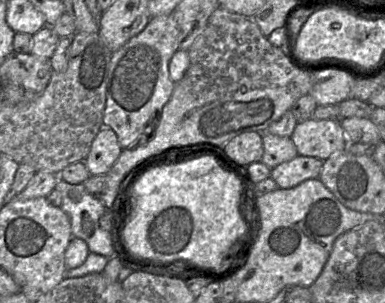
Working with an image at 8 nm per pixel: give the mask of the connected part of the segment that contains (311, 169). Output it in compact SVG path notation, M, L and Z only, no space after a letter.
M298 154L292 160L272 168L270 177L277 183L278 188L293 188L305 180L318 178L323 162L316 157L300 156Z

